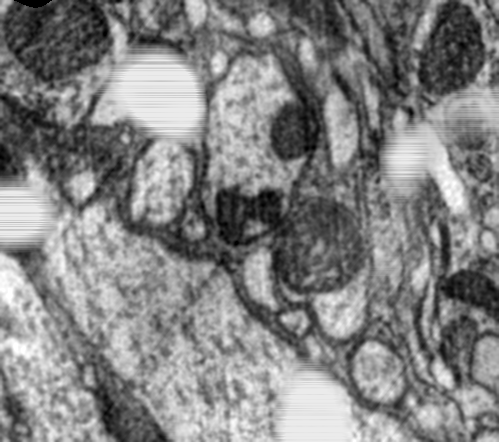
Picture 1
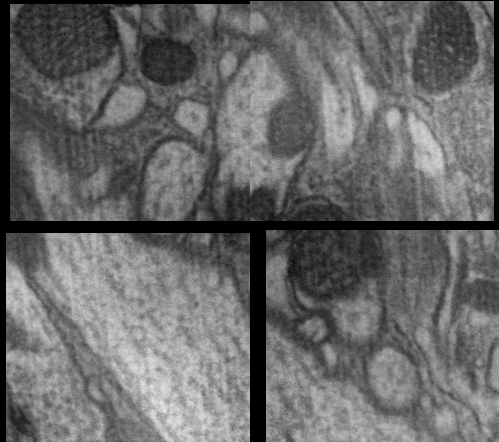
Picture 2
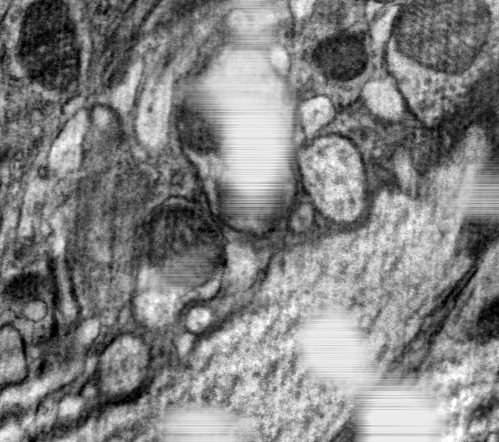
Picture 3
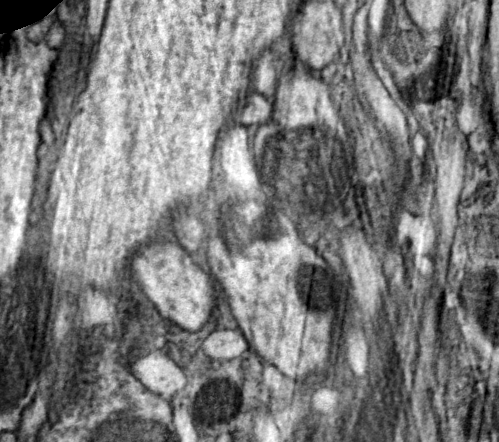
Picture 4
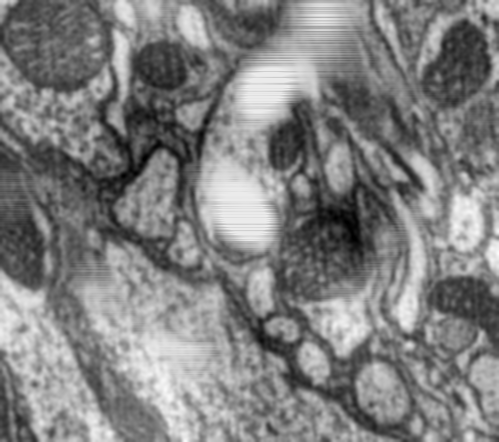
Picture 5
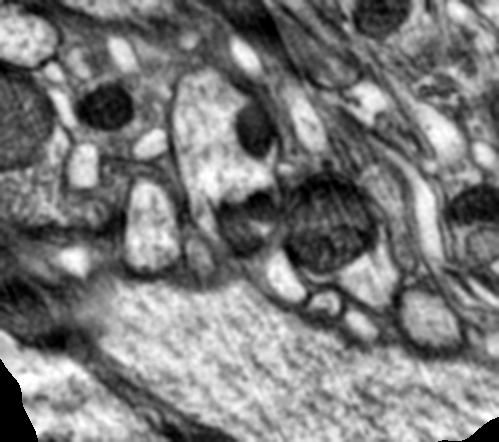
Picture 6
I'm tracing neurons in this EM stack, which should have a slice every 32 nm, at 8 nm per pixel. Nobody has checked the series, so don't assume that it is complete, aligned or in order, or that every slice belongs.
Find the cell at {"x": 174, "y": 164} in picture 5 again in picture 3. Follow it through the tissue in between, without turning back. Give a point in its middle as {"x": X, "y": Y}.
{"x": 331, "y": 169}

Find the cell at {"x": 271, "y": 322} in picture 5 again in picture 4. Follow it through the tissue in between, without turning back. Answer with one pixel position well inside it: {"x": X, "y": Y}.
{"x": 258, "y": 108}

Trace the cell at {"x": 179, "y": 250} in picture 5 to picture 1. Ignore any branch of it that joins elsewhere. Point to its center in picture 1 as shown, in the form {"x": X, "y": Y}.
{"x": 193, "y": 227}

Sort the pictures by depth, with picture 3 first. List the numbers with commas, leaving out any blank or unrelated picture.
3, 2, 1, 4, 6, 5

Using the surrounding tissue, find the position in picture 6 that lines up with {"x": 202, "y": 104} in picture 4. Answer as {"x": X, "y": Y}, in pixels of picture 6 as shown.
{"x": 292, "y": 340}

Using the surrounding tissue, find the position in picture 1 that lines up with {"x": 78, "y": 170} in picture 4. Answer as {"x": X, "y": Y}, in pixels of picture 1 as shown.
{"x": 106, "y": 327}

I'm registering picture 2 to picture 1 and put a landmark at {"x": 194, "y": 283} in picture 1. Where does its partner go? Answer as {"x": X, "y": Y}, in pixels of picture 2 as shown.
{"x": 199, "y": 295}

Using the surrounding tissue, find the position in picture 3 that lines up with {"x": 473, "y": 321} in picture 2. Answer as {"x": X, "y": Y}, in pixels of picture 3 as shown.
{"x": 41, "y": 312}

